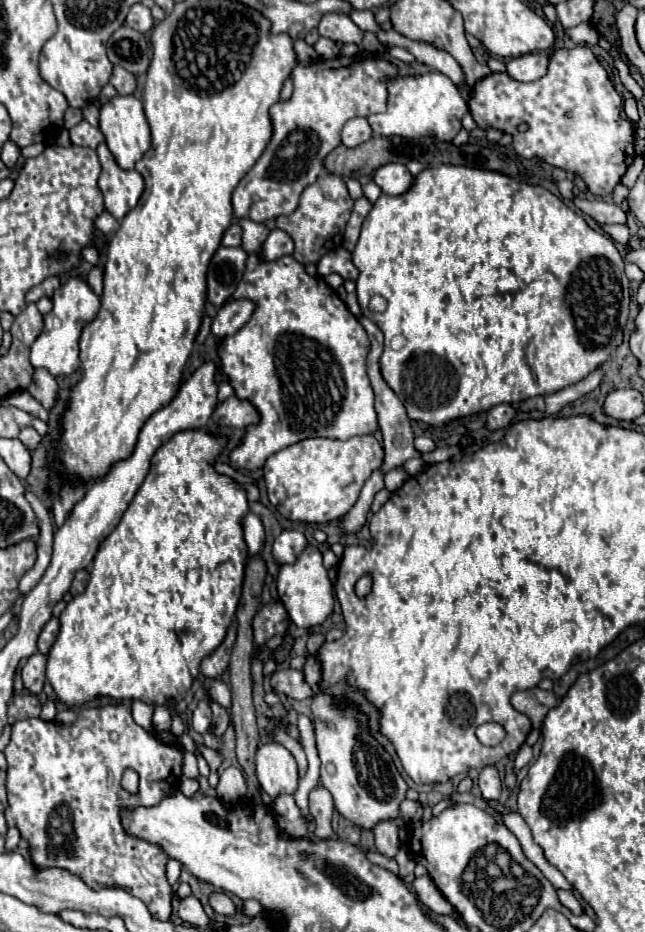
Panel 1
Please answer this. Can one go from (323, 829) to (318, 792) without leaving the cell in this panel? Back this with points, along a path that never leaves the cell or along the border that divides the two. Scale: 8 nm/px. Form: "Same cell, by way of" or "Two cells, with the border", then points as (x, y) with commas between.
Same cell, by way of (324, 815)

